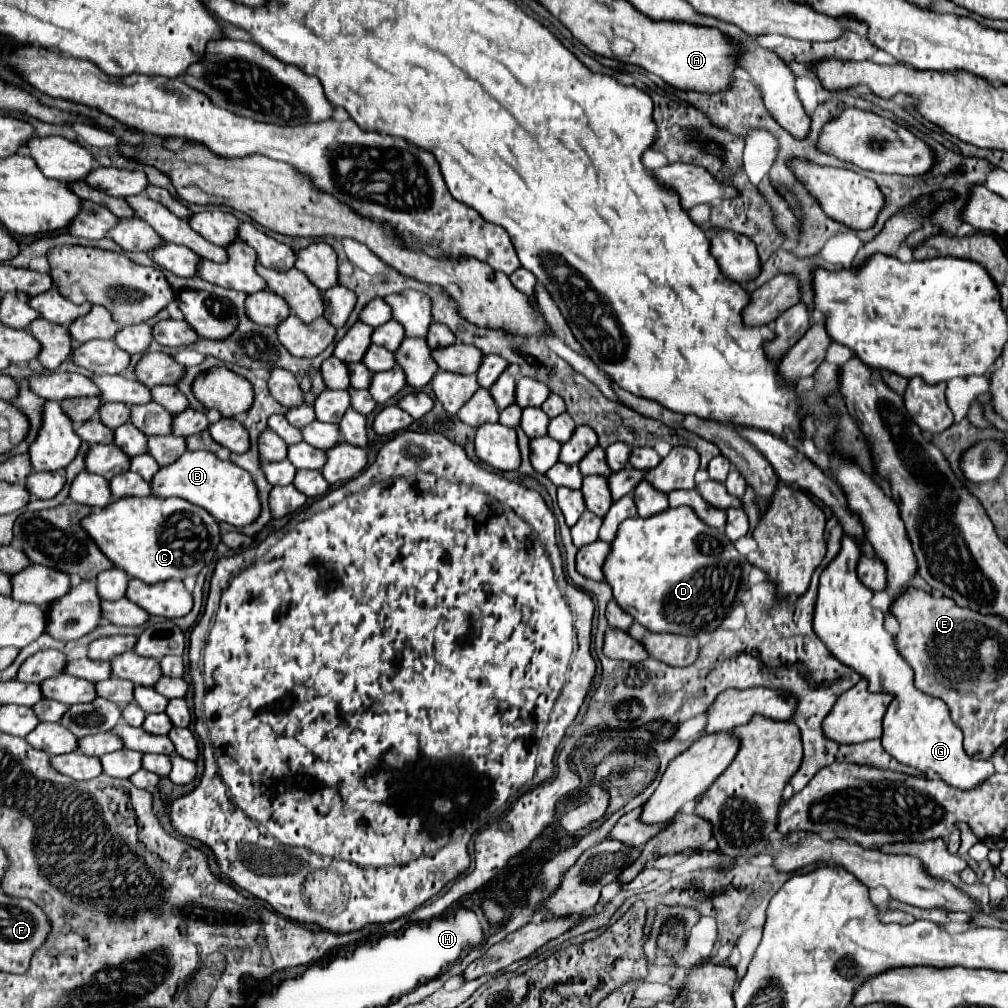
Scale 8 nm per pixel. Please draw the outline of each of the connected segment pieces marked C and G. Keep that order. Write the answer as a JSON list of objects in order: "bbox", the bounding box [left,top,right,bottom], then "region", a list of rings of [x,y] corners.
[{"bbox":[82,495,220,585],"region":[[[150,495],[146,499],[118,499],[110,507],[94,509],[92,515],[82,519],[82,527],[86,527],[88,535],[114,567],[148,585],[196,577],[212,563],[220,543],[218,521],[202,507],[178,497],[162,499]]]},{"bbox":[814,539,994,789],"region":[[[842,539],[842,549],[836,559],[820,575],[818,601],[814,613],[814,631],[826,649],[854,669],[868,681],[870,693],[894,695],[882,733],[882,747],[900,763],[910,765],[922,773],[932,773],[938,779],[960,789],[974,789],[990,773],[994,773],[992,761],[978,761],[966,755],[962,749],[962,731],[950,719],[950,711],[942,699],[930,697],[914,687],[912,667],[898,655],[894,637],[884,627],[884,613],[872,607],[872,591],[858,581],[856,563],[860,559],[854,539]]]}]

